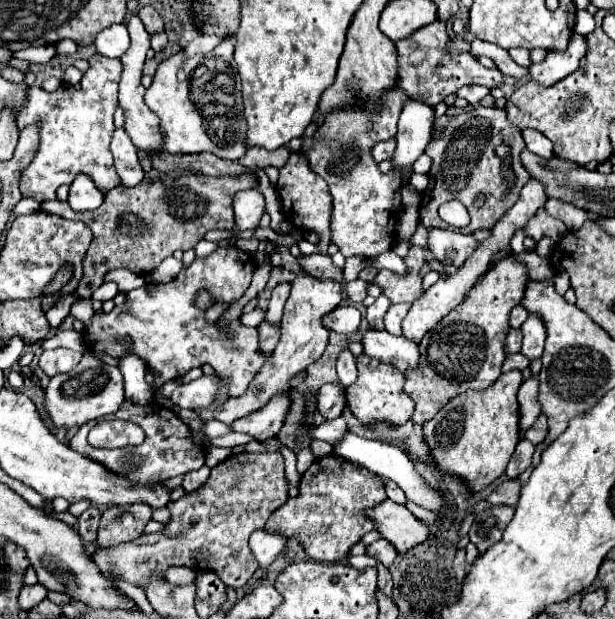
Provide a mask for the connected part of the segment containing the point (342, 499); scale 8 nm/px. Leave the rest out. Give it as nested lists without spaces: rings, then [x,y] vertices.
[[[337,456],[317,458],[303,474],[299,496],[289,498],[279,510],[271,514],[265,528],[281,532],[287,538],[299,538],[307,556],[321,562],[339,562],[347,558],[347,550],[357,544],[367,532],[375,530],[375,520],[367,516],[367,508],[375,508],[387,500],[385,480],[371,474],[367,468],[355,466]]]

